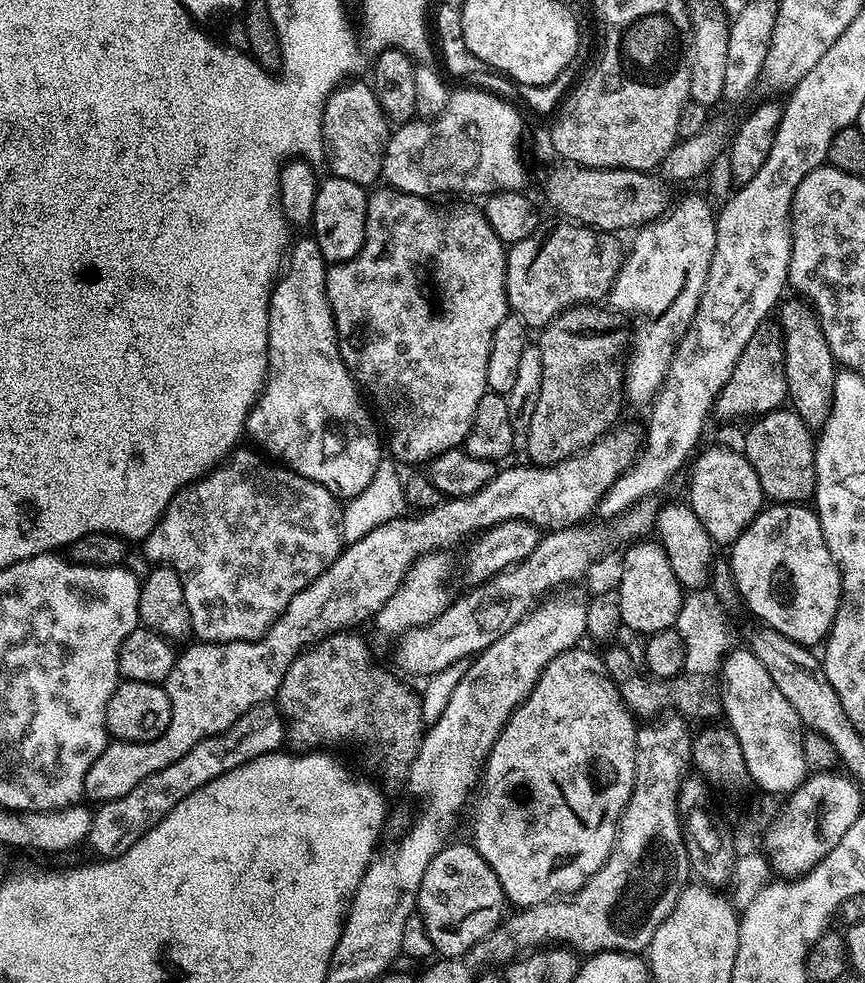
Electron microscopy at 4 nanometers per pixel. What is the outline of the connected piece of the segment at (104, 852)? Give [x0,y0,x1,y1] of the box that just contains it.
[87,703,286,860]

